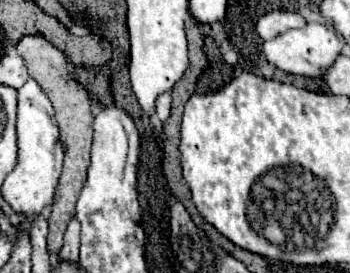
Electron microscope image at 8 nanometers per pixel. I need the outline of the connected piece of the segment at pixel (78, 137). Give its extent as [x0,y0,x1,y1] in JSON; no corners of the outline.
[16,35,94,253]

